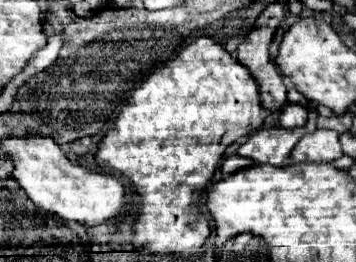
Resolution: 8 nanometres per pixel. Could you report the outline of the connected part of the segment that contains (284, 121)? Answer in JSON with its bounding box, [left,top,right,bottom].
[279,104,307,128]

